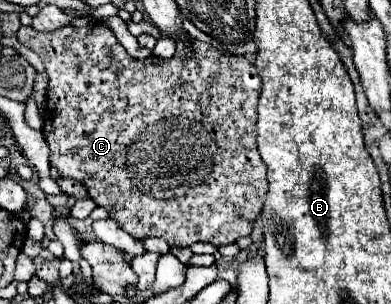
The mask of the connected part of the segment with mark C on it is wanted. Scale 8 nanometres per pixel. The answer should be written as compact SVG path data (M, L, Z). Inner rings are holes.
M92 23L84 27L62 27L50 33L40 33L34 27L22 25L16 33L18 41L38 53L42 59L46 73L50 77L48 91L46 91L46 111L44 111L44 137L50 147L50 165L58 169L60 177L76 179L86 185L86 191L90 193L90 199L108 209L110 217L118 221L118 225L130 233L132 237L146 239L146 237L162 237L170 247L190 247L196 241L210 243L214 247L230 245L240 237L250 235L252 221L260 213L266 193L268 193L268 181L266 181L266 163L258 157L256 149L256 105L260 97L260 75L256 73L256 67L246 57L234 57L234 55L222 55L214 45L194 41L192 53L186 49L184 41L176 41L176 53L170 59L160 57L146 57L146 59L132 59L126 49L118 43L112 29L102 23Z

